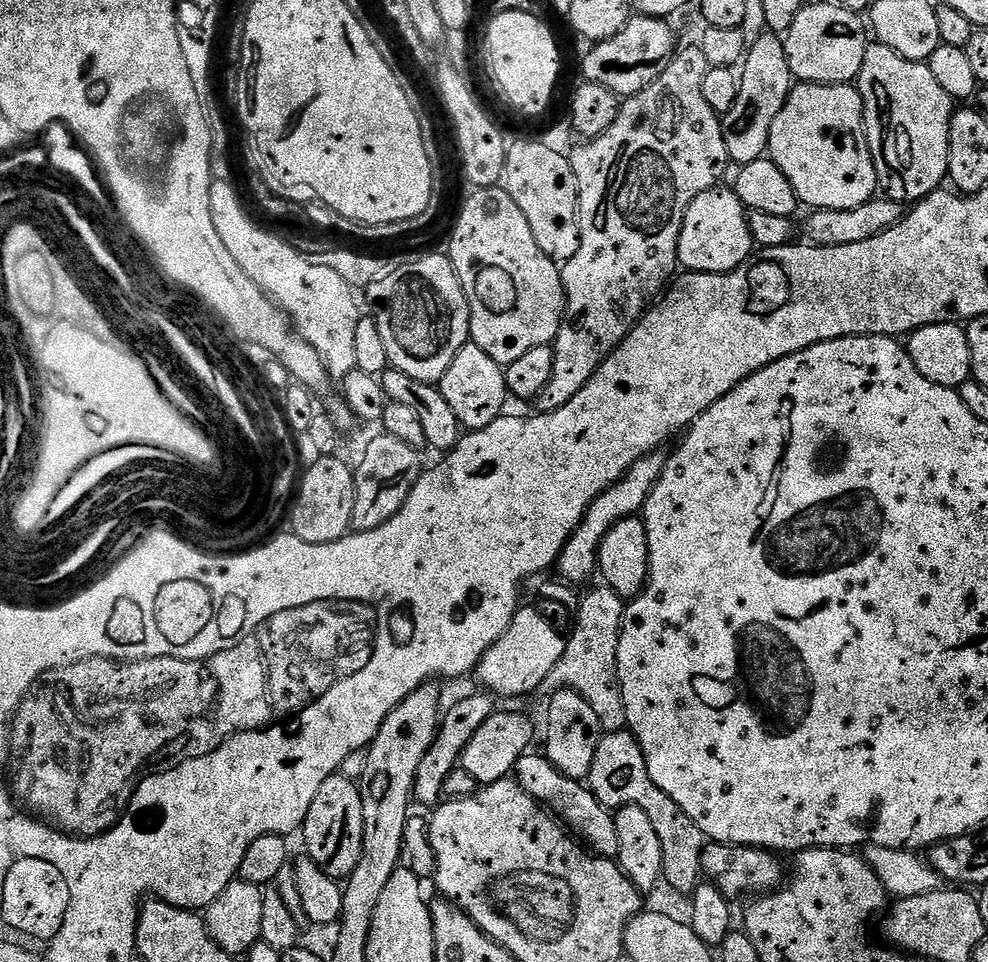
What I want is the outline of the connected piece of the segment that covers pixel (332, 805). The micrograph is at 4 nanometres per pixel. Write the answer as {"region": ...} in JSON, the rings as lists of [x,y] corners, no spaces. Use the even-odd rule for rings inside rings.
{"region":[[[339,774],[326,778],[318,789],[318,795],[314,802],[310,802],[310,810],[304,819],[302,837],[304,836],[304,848],[307,859],[313,860],[330,879],[337,882],[347,881],[348,875],[358,866],[358,858],[362,858],[362,834],[364,823],[362,822],[362,794],[360,785],[355,780]]]}

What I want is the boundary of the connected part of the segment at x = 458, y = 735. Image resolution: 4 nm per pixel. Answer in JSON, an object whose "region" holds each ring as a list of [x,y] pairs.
{"region":[[[475,690],[469,696],[464,696],[461,700],[456,700],[452,705],[447,705],[440,721],[440,728],[436,731],[434,742],[430,750],[426,750],[426,758],[422,758],[422,766],[418,766],[416,771],[416,787],[414,796],[417,801],[424,804],[436,806],[441,803],[444,796],[444,783],[453,770],[458,767],[462,754],[466,746],[470,743],[470,738],[478,734],[478,726],[486,722],[498,710],[497,697],[487,690]]]}

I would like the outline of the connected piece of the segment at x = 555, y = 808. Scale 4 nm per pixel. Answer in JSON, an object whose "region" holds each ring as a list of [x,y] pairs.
{"region":[[[527,752],[518,760],[513,773],[518,784],[532,797],[538,804],[546,807],[556,818],[565,826],[567,831],[573,834],[593,855],[601,856],[604,859],[615,859],[618,852],[618,836],[617,826],[613,813],[605,808],[591,792],[587,785],[581,781],[566,778],[556,767],[548,760],[545,755],[534,754],[535,752]]]}

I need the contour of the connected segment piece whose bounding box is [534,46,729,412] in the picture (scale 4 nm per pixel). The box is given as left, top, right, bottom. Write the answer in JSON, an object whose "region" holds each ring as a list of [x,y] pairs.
{"region":[[[699,46],[683,48],[681,47],[673,55],[672,59],[668,61],[668,65],[664,67],[662,74],[653,84],[646,86],[646,90],[627,97],[621,103],[618,118],[614,118],[610,130],[606,130],[600,136],[593,138],[593,140],[580,142],[580,145],[573,152],[570,152],[574,178],[578,182],[578,198],[580,199],[580,245],[578,246],[578,254],[574,254],[574,258],[563,261],[562,264],[560,277],[564,283],[565,318],[564,323],[561,324],[558,330],[554,347],[552,348],[554,370],[550,374],[550,382],[547,388],[543,388],[539,392],[534,401],[536,412],[553,412],[562,406],[566,406],[566,402],[570,402],[570,398],[574,398],[574,394],[578,394],[578,390],[582,390],[582,386],[586,386],[586,382],[590,382],[590,378],[598,370],[600,363],[627,338],[630,330],[640,321],[641,316],[648,311],[653,301],[669,287],[670,281],[673,279],[672,271],[677,271],[678,268],[676,258],[678,254],[678,238],[680,237],[686,210],[690,206],[690,202],[694,198],[698,198],[698,194],[717,187],[721,183],[723,171],[726,170],[726,166],[729,164],[724,125],[721,117],[714,110],[710,110],[710,105],[706,103],[706,98],[702,95],[702,78],[706,78],[709,69],[706,62],[706,54],[702,54]]]}

